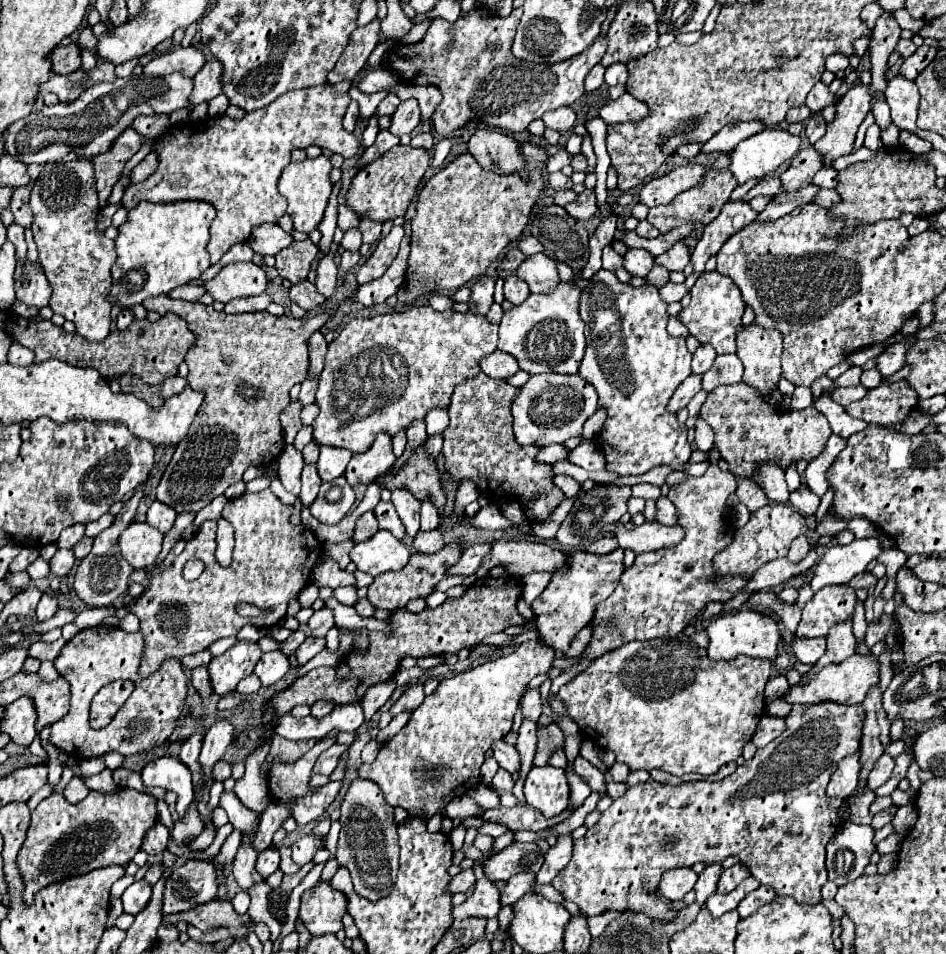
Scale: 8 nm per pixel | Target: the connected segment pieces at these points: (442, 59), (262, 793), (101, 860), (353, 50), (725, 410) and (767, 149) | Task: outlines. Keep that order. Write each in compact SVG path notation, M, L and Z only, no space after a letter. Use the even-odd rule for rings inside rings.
M473 9L451 27L445 19L435 19L419 43L397 45L389 53L389 69L397 71L405 83L435 85L441 89L443 101L433 115L437 133L453 133L471 119L509 131L523 131L545 111L573 105L585 93L583 79L601 61L607 41L599 37L591 49L585 49L579 57L571 57L571 61L537 65L515 59L511 53L519 17L521 11L513 9L509 17L491 15L489 19L481 19L481 9Z
M269 743L263 745L261 749L253 751L247 759L245 759L245 775L243 779L239 779L239 783L235 785L235 795L241 799L243 805L247 805L249 809L255 809L255 813L263 813L267 807L267 785L263 783L261 775L259 775L259 767L265 761L265 755L269 751Z
M121 787L119 791L113 791L107 795L103 795L99 791L91 791L81 803L75 803L75 805L69 803L61 793L49 795L45 801L41 801L37 805L37 809L31 811L31 825L29 825L27 837L19 849L19 855L17 855L17 869L19 869L23 885L25 885L23 903L31 905L31 901L35 899L35 895L41 889L45 889L53 883L59 883L63 879L85 875L99 867L127 865L133 859L133 855L139 851L143 835L155 821L157 821L157 799L153 795L139 793L131 787ZM49 853L59 855L61 859L45 859L45 855L49 855Z
M375 17L371 23L367 23L365 27L361 27L351 35L351 45L347 45L335 69L331 69L329 83L335 85L339 81L353 81L359 69L367 63L377 43L379 43L379 17Z
M735 383L713 389L701 407L701 417L715 431L715 447L721 457L731 465L731 471L741 477L751 477L755 465L761 461L777 461L787 467L791 461L811 461L827 445L831 437L831 427L827 417L813 405L803 411L773 411L767 401L755 397L755 389Z
M771 127L761 133L747 137L731 151L729 171L735 175L739 185L749 179L773 177L777 167L795 157L801 149L801 137L791 135L787 129Z

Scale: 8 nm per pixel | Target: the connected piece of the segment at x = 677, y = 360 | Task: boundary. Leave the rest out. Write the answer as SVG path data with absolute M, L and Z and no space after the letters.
M599 269L589 279L587 287L581 291L579 305L581 319L587 325L587 351L581 361L579 375L597 389L599 405L603 405L609 413L597 439L605 453L607 469L619 475L641 475L659 465L669 465L673 469L683 471L685 463L691 457L691 447L687 443L687 427L681 427L677 423L677 417L665 411L665 405L679 387L679 383L687 375L691 375L691 353L685 347L685 339L667 335L667 305L659 299L657 287L623 285L613 271Z

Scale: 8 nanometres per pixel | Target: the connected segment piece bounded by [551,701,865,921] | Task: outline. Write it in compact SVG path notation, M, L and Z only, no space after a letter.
M821 701L815 705L793 705L787 715L785 733L771 741L771 745L757 749L753 759L745 761L723 781L687 781L681 785L647 781L629 787L623 797L615 799L613 805L601 813L599 823L587 829L583 839L575 841L569 865L557 873L551 885L561 891L565 899L577 903L587 917L601 915L609 909L633 909L669 921L677 911L671 909L667 898L657 893L661 875L667 869L693 867L695 863L713 865L727 857L737 857L759 883L773 887L777 895L789 895L799 905L821 903L821 887L827 883L825 845L841 825L837 809L829 809L830 799L825 797L825 787L837 763L861 751L863 723L865 709L861 703L843 705Z

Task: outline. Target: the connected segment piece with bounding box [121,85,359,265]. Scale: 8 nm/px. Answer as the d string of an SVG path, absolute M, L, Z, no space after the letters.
M331 85L291 93L293 95L287 93L279 97L279 101L267 105L267 109L247 113L241 121L221 115L199 123L175 125L175 129L157 139L151 149L159 157L159 167L149 179L127 187L121 199L123 207L129 211L141 201L211 203L216 209L216 222L210 225L207 243L211 265L217 263L229 247L247 241L257 225L277 223L287 209L287 201L277 191L277 179L291 163L293 149L317 145L343 157L355 157L359 151L359 139L343 129L343 117L351 101L347 93L337 95Z

